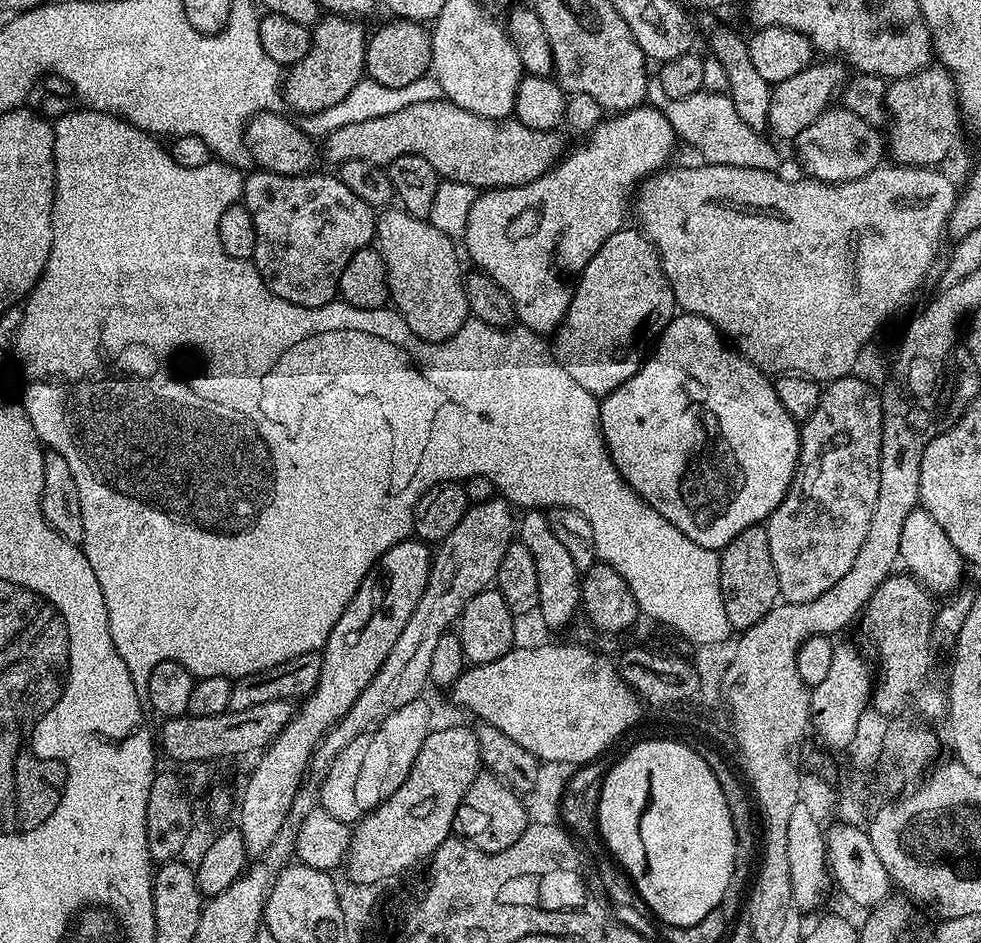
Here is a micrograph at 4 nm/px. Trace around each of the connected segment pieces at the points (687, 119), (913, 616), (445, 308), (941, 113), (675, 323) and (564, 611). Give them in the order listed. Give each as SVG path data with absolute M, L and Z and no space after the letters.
M659 86L653 87L650 92L653 105L663 106L664 117L676 131L681 141L689 140L703 159L718 166L742 166L763 172L779 173L780 152L771 144L773 141L767 135L750 130L742 118L738 118L738 110L734 110L731 96L724 92L707 92L701 90L694 93L689 100L669 100Z
M910 574L903 575L887 576L882 586L874 590L862 613L862 624L864 620L864 628L872 635L872 640L876 643L876 656L880 659L880 669L877 667L874 672L871 707L877 708L884 716L896 716L909 708L912 712L921 712L928 720L943 721L948 711L948 698L942 687L942 680L932 673L936 668L938 651L932 638L932 624L936 618L937 605L932 604L933 593L921 586Z
M392 206L379 213L374 240L388 268L388 294L391 303L406 326L410 326L410 330L414 330L418 338L433 342L449 340L454 334L458 334L461 326L470 319L470 313L464 289L465 273L460 272L460 260L452 245L455 244L453 237L442 234L442 230L438 230L428 220L419 220L403 208Z
M929 66L918 70L913 76L903 76L888 84L888 115L890 123L886 128L886 152L893 156L900 166L940 166L952 152L956 135L962 128L962 117L956 102L956 84L952 75L943 66Z
M693 312L673 316L671 322L664 327L654 351L640 365L640 369L629 380L622 382L622 386L618 386L610 395L600 400L600 429L614 466L620 471L625 482L651 508L658 510L658 514L662 514L666 522L678 526L678 530L682 530L682 534L686 534L690 542L698 542L698 546L713 550L723 550L734 537L742 534L742 530L767 521L768 516L788 492L800 457L800 424L790 414L786 414L786 406L778 402L775 383L760 369L755 368L746 357L740 355L711 322L701 316L695 316Z
M528 510L518 520L518 540L530 550L530 558L534 558L538 570L538 617L548 628L564 628L578 612L580 602L580 581L582 573L574 566L574 558L558 542L554 530L550 530L547 515L540 510Z

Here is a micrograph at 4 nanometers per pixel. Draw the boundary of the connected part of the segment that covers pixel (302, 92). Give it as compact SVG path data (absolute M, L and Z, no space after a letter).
M328 14L317 20L311 29L312 45L306 58L302 58L298 63L291 65L282 80L283 99L294 111L315 114L326 110L344 100L346 94L350 94L350 90L354 90L354 86L358 86L358 82L365 79L364 59L366 58L368 42L366 31L364 32L364 28L360 24L363 23L359 19L337 14Z

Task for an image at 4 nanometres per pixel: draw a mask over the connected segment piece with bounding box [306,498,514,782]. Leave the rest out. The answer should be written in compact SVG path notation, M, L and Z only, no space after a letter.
M493 498L490 502L482 502L469 507L468 512L450 530L445 540L439 541L432 557L432 568L428 572L426 590L422 598L418 598L418 606L414 606L414 614L410 614L410 622L398 634L398 642L394 642L394 650L386 654L386 662L374 674L370 686L358 694L358 702L346 710L344 717L326 733L312 752L312 760L308 763L307 779L319 782L330 770L334 758L371 728L377 728L386 717L394 714L406 702L421 699L423 688L428 684L430 674L430 658L444 632L449 631L459 621L462 610L470 598L483 592L495 581L498 566L506 550L514 543L513 505L503 498Z

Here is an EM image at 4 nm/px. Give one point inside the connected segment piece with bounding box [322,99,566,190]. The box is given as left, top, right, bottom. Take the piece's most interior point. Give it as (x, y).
(485, 153)

